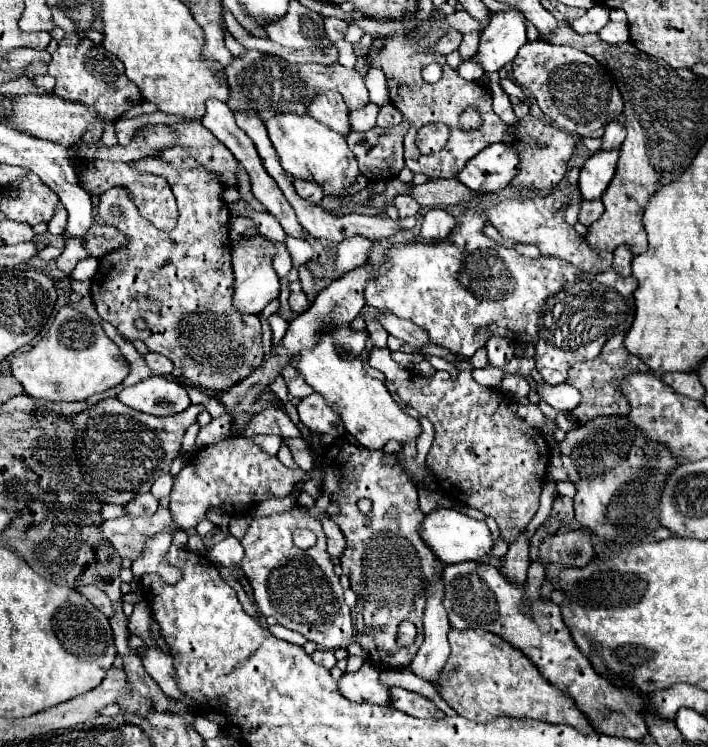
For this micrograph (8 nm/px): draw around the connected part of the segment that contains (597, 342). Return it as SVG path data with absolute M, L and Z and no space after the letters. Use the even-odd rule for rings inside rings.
M463 208L455 214L467 214L467 218L461 218L457 220L457 224L453 226L451 230L451 244L449 242L441 242L441 244L427 244L427 242L421 242L421 240L411 240L411 242L397 242L397 244L387 244L387 240L375 240L371 252L369 252L369 258L367 258L367 264L373 266L371 268L371 278L367 280L367 286L363 290L365 294L365 300L369 306L375 306L375 308L387 308L391 310L393 314L405 318L405 320L411 320L415 322L419 328L423 328L427 334L429 334L429 340L433 344L439 344L439 346L445 346L447 350L451 350L453 354L459 354L459 356L467 356L471 358L479 348L485 346L485 342L489 340L489 336L509 336L509 340L513 344L535 344L535 362L537 362L537 372L543 376L543 380L551 386L555 384L563 384L567 380L567 368L571 368L575 362L583 362L583 360L593 360L601 354L601 348L603 344L615 336L617 332L627 332L633 324L633 318L635 318L635 298L633 298L633 292L637 290L637 280L633 276L629 278L623 278L619 276L613 268L597 274L597 282L581 282L581 278L585 276L585 272L577 270L577 266L573 264L565 264L565 260L561 258L553 258L553 256L539 256L539 258L525 258L521 256L517 250L513 248L505 248L501 244L497 244L495 240L487 238L483 234L483 226L485 226L485 220L481 220L479 212L475 208ZM381 264L389 264L389 268L385 272L381 272Z

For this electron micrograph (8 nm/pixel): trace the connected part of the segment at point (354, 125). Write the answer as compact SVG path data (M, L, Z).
M367 104L365 108L359 110L351 110L349 112L349 120L351 120L351 130L369 130L375 126L375 118L377 118L379 108L375 104Z

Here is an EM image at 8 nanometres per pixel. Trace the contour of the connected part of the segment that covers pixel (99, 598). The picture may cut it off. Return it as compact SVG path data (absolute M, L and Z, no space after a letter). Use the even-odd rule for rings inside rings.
M79 586L77 588L95 608L99 608L107 618L113 616L113 602L109 600L109 596L105 596L105 592L101 592L97 586Z

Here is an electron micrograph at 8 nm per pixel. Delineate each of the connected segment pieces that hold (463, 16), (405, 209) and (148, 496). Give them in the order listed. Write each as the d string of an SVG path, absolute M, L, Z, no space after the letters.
M465 10L447 16L447 20L449 20L449 32L457 30L457 32L467 34L467 32L475 32L475 30L479 30L479 28L477 28L477 22L475 22Z
M401 194L401 196L395 198L395 208L399 210L399 218L405 218L405 216L413 216L413 214L417 214L421 206L419 206L411 196Z
M145 492L141 496L135 496L127 504L127 512L133 516L143 516L143 514L153 514L157 510L157 506L159 506L159 500L151 492Z

